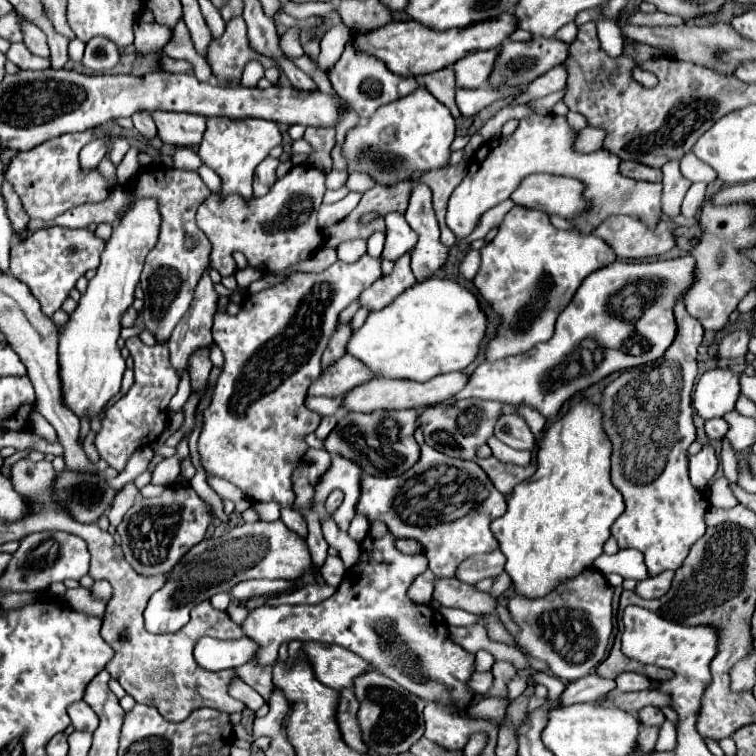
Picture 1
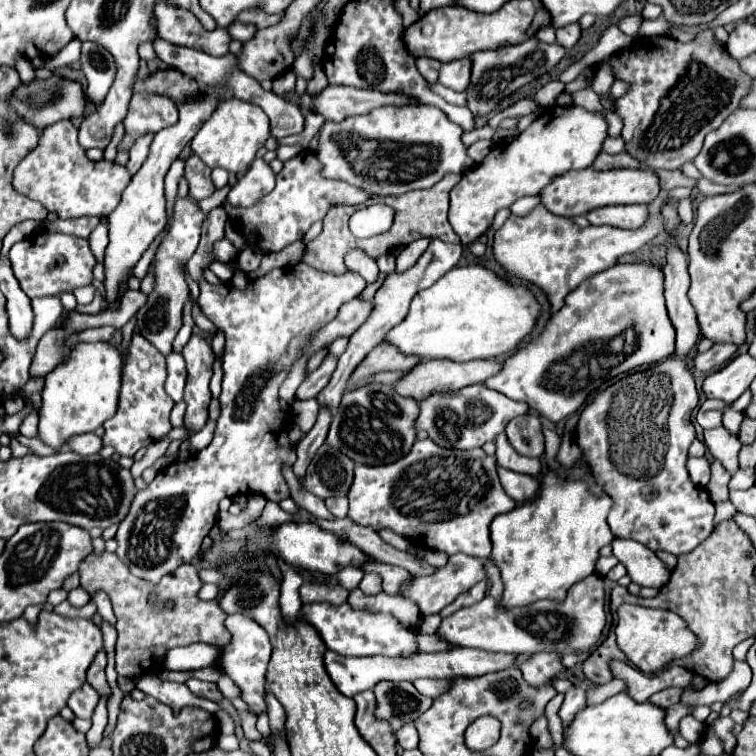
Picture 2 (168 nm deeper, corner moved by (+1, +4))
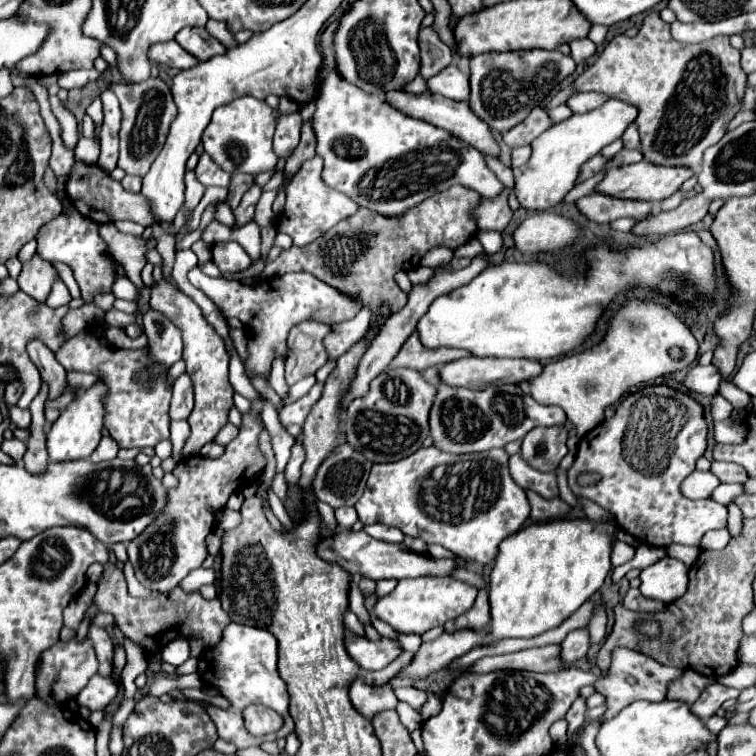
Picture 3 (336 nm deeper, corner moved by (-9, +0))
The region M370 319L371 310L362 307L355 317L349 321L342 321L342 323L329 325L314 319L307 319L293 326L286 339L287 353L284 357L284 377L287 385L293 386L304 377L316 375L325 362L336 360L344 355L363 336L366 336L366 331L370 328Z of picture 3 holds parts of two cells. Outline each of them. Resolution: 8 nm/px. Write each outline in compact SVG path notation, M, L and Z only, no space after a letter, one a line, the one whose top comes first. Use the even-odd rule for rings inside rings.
M362 307L359 313L349 321L330 325L331 331L324 338L328 360L336 360L341 357L363 336L366 336L366 331L370 328L370 319L371 310Z
M307 319L292 327L286 339L287 353L284 357L285 381L287 385L293 386L299 380L307 376L314 376L317 371L328 361L328 353L324 346L324 338L330 333L329 324Z

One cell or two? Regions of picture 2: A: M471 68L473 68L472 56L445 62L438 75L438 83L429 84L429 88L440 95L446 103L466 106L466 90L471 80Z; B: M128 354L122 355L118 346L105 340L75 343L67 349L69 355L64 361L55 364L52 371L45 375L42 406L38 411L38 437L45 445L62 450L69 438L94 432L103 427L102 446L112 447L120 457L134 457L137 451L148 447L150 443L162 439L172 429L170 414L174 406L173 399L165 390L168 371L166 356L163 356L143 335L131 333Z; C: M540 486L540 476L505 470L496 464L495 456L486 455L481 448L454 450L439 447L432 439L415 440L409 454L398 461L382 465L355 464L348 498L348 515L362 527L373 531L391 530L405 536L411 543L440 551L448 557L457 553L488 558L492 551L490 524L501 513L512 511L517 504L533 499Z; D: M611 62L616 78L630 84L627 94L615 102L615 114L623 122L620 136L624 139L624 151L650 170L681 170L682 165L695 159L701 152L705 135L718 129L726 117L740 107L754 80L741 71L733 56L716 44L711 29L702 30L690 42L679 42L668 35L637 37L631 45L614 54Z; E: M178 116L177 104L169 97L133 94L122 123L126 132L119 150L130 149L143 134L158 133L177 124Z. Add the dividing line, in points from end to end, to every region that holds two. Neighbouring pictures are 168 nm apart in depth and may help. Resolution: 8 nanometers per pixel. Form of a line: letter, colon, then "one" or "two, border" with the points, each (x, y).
A: two, border (438, 82), (452, 90), (465, 92)
B: two, border (123, 355), (117, 408), (114, 415), (108, 418), (102, 426)
C: two, border (496, 464), (495, 469), (498, 481), (502, 488), (518, 503)
D: one
E: one

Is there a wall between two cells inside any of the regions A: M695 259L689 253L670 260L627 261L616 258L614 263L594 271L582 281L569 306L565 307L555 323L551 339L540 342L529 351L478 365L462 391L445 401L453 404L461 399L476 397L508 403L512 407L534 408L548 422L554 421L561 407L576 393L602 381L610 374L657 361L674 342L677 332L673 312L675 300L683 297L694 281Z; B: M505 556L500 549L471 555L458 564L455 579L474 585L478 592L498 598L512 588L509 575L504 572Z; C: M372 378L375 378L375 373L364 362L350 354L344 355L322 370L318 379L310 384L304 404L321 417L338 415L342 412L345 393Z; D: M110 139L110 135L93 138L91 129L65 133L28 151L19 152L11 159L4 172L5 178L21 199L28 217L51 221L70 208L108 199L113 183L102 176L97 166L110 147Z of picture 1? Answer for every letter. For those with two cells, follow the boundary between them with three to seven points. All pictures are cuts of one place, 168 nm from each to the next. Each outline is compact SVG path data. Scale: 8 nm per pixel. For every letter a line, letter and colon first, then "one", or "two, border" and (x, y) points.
A: one
B: two, border (503, 572), (496, 576), (483, 578), (474, 585)
C: two, border (344, 394), (334, 397), (307, 395)
D: two, border (93, 139), (79, 152), (78, 158), (80, 165), (84, 169), (96, 168)

